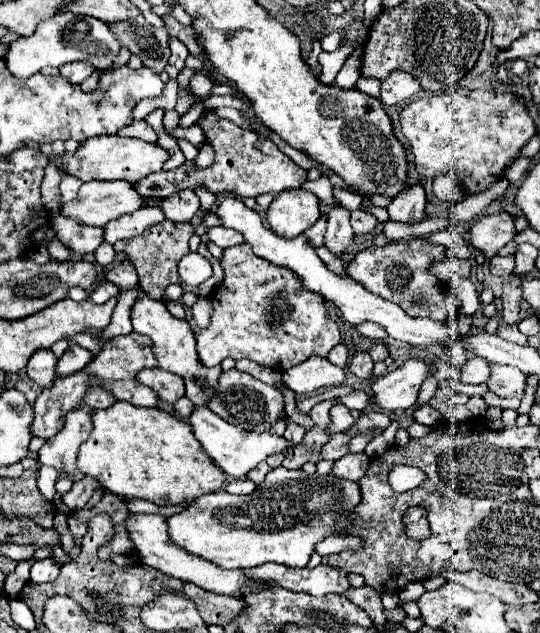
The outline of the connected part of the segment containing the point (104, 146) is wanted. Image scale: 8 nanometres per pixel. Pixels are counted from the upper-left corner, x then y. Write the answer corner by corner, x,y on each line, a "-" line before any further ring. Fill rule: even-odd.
97,136
85,140
75,152
65,152
61,156
51,156
53,164
69,176
79,178
81,182
89,180
127,180
137,182
151,172
159,172
167,162
169,152
159,144
149,144
139,138
121,138
121,136

